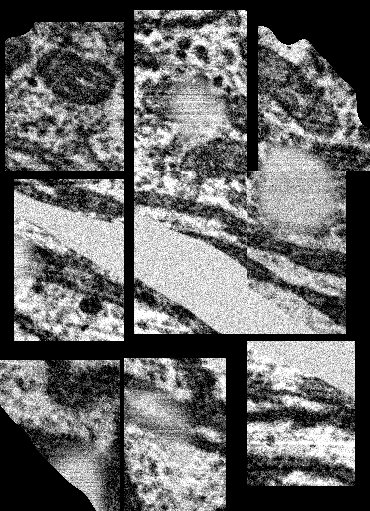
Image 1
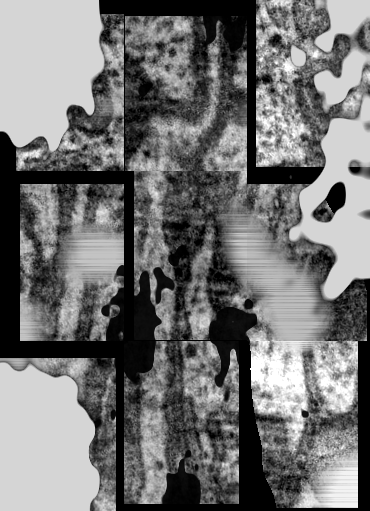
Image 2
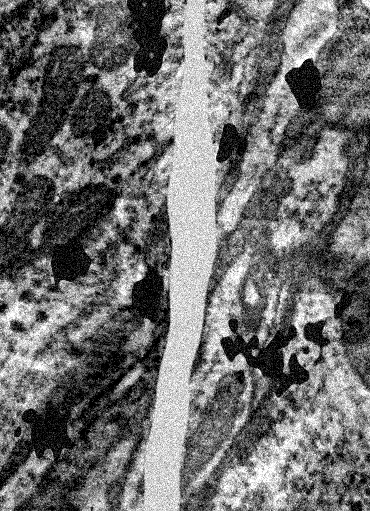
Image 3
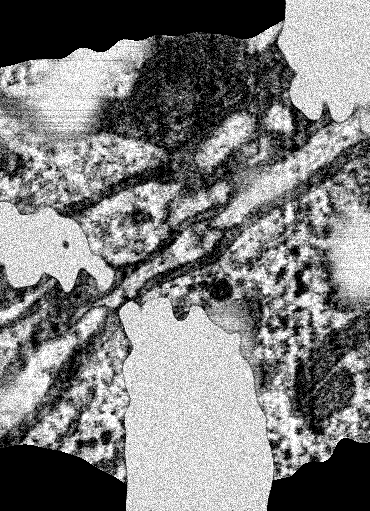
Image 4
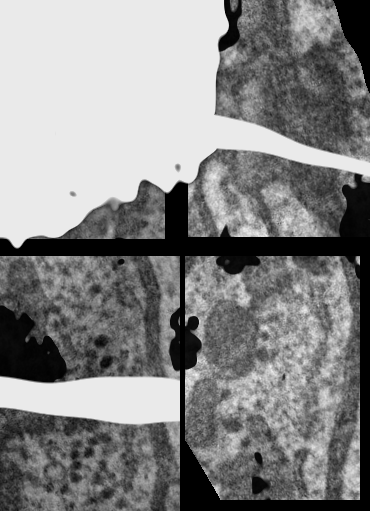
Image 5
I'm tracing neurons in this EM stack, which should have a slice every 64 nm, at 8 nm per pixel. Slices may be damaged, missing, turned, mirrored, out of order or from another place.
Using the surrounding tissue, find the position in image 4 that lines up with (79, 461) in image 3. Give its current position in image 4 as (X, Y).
(0, 383)

